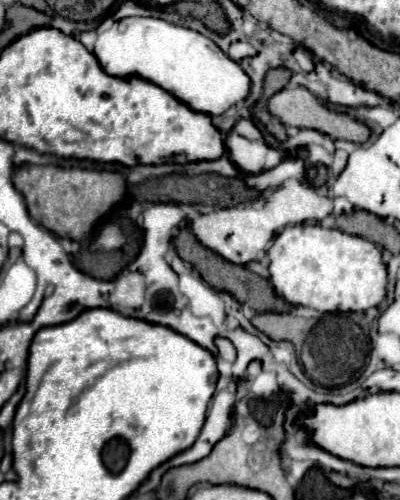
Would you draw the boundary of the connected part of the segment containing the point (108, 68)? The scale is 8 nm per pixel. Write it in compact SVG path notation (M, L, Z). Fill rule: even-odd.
M156 17L107 18L96 29L94 55L102 69L114 77L138 75L172 93L190 109L222 115L248 95L250 81L236 61L224 55L214 41L198 31L166 23Z

